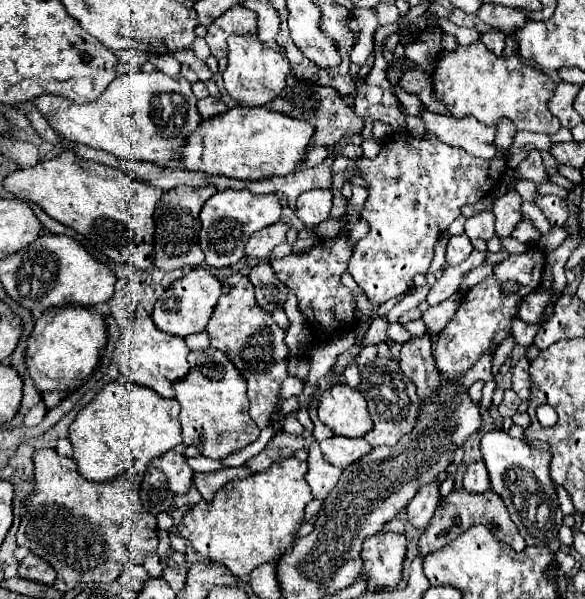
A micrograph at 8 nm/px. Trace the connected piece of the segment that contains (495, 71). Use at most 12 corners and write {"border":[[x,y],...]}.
{"border":[[482,41],[442,51],[430,65],[434,95],[452,115],[486,125],[508,117],[546,135],[556,83]]}

